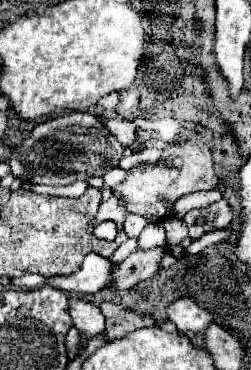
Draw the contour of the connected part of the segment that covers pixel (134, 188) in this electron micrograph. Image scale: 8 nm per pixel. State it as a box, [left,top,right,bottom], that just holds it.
[96,137,222,229]

